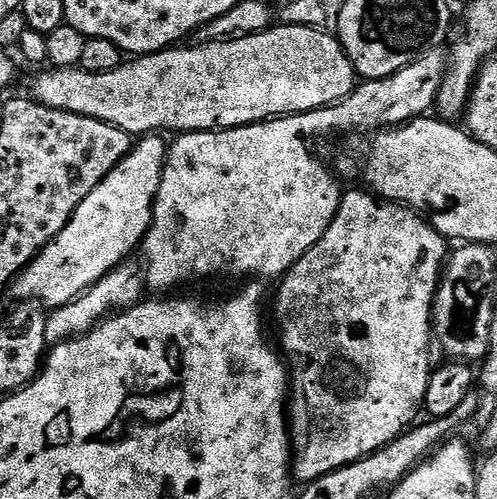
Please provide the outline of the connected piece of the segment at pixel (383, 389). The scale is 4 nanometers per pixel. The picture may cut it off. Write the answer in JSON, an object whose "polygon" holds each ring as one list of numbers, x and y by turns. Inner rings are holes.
{"polygon":[[353,189,350,193,348,190,342,196,339,211,331,227,327,227,323,239,319,239,319,243,315,243,315,247,311,247,311,251,307,251,303,259,296,261,288,273,280,278,278,284,281,285,277,289,277,317,281,320,279,349,287,366,287,420,291,442,291,473,301,483,317,481,323,475,339,471,339,467,347,467,376,453,384,445,392,443,418,420,417,412,419,414,422,412,427,395,427,383,431,372,429,348,432,350,435,345,433,300,447,260,447,248,445,249,447,241,421,214,406,209,396,201,383,201,372,192,361,189]]}

